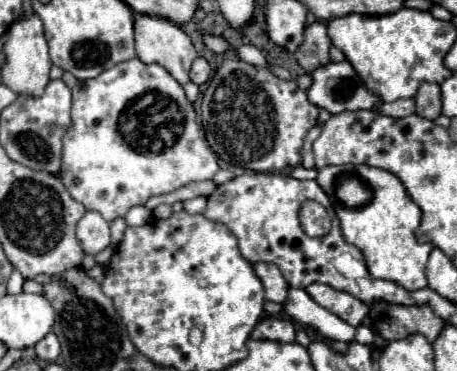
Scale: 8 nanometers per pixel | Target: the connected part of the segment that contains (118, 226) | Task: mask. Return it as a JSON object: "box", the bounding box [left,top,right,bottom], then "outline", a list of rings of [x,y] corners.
{"box":[111,219,125,247],"outline":[[[115,219],[111,223],[111,247],[117,247],[119,241],[123,239],[123,231],[125,231],[125,219]]]}

